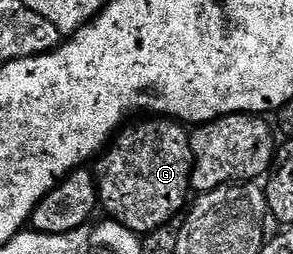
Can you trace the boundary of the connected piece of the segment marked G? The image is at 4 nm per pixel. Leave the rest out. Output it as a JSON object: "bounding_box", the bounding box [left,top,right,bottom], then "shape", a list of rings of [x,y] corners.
{"bounding_box":[97,118,195,234],"shape":[[[143,118],[135,123],[139,122],[132,128],[124,127],[102,153],[97,169],[98,203],[110,219],[121,222],[129,230],[146,234],[176,219],[180,215],[178,212],[182,213],[188,207],[187,195],[193,192],[191,169],[195,166],[195,155],[191,149],[191,132],[180,121],[174,118]]]}

